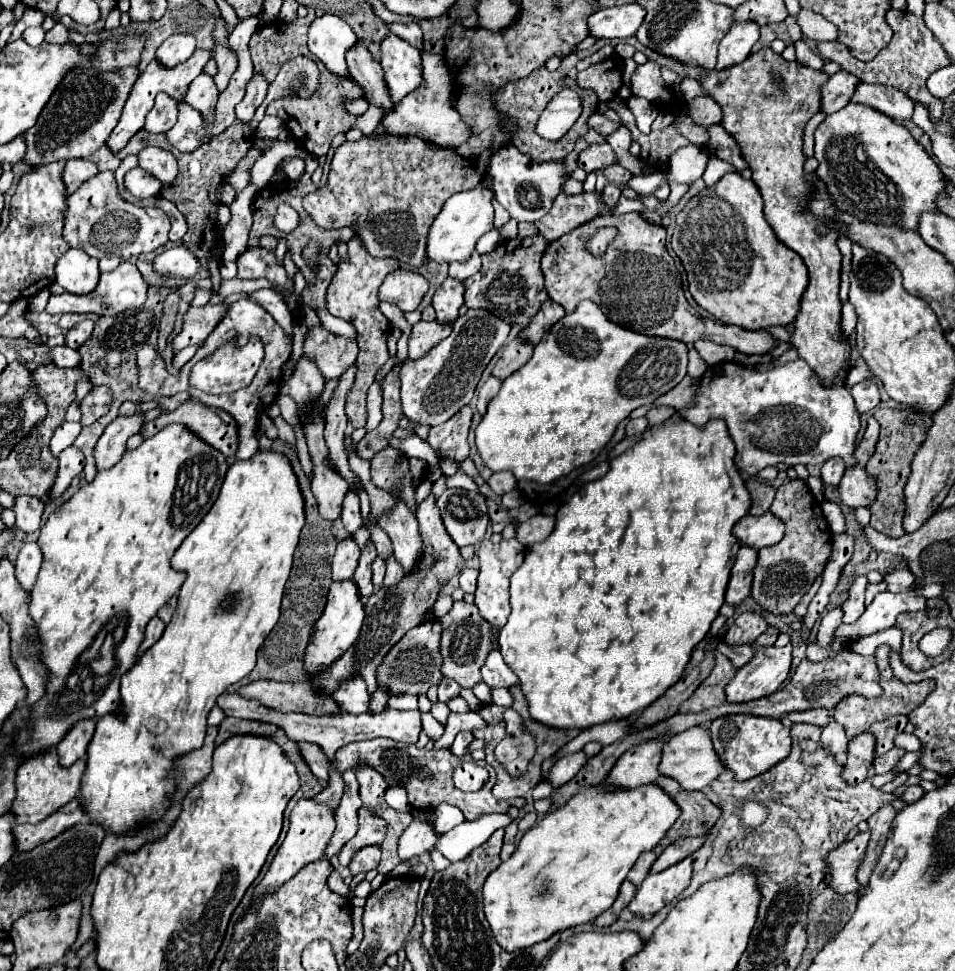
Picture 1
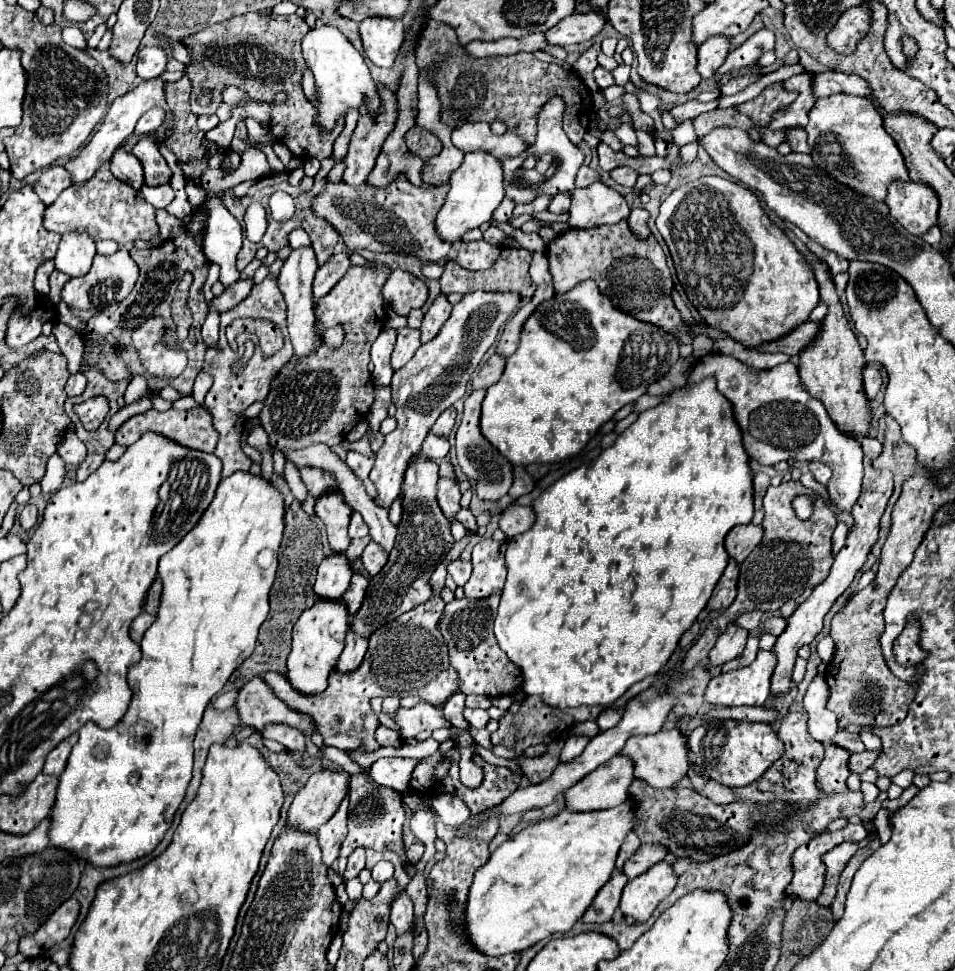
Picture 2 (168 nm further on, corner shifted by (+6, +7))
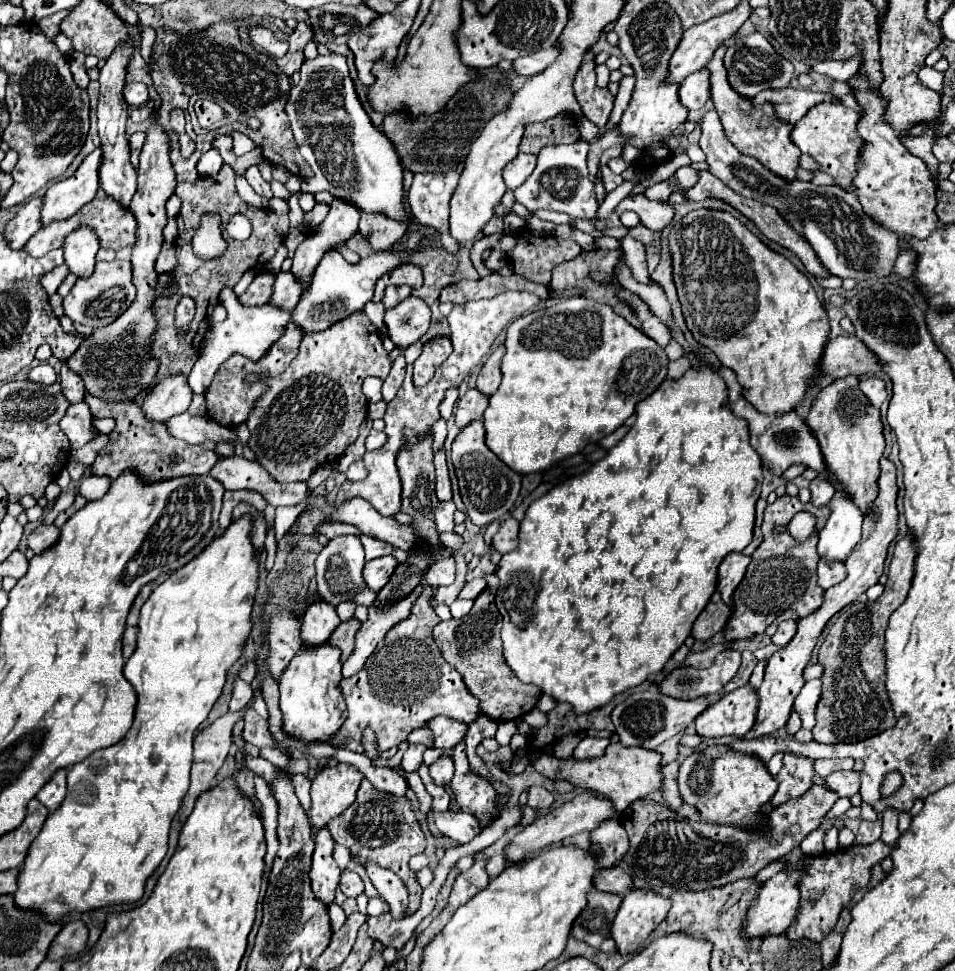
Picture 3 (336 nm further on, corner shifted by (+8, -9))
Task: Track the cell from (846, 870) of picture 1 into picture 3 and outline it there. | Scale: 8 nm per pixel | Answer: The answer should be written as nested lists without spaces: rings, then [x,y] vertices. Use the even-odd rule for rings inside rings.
[[[804,868],[798,870],[782,870],[776,876],[772,876],[770,880],[764,882],[758,898],[754,900],[752,908],[748,910],[748,920],[744,924],[744,934],[754,938],[764,938],[770,934],[782,934],[786,932],[786,928],[790,928],[790,924],[794,922],[794,916],[798,914],[798,900],[800,900],[800,892],[798,892],[798,876],[802,876]]]

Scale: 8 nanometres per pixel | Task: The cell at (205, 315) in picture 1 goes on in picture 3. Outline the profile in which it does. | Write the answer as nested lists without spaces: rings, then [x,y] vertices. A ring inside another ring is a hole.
[[[272,272],[258,274],[254,278],[254,282],[248,286],[248,290],[238,296],[238,300],[244,306],[262,306],[262,304],[266,304],[270,300],[272,284],[274,284],[274,274]]]

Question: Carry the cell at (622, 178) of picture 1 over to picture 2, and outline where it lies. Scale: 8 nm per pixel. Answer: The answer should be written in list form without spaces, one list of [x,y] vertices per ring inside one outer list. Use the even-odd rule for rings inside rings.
[[[622,166],[622,168],[616,168],[610,172],[612,180],[618,182],[620,186],[626,186],[626,188],[634,188],[636,186],[636,180],[638,180],[638,172],[628,168],[628,166]]]

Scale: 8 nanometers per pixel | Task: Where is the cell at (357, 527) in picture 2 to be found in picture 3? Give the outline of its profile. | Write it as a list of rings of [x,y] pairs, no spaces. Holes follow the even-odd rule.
[[[360,536],[360,542],[366,550],[366,560],[374,560],[378,556],[392,554],[392,550],[394,550],[394,546],[388,546],[386,542],[382,542],[378,538],[372,538],[372,536]]]

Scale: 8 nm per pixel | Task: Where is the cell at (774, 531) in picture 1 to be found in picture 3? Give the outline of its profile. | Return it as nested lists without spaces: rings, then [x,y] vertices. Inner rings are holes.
[[[730,552],[718,568],[718,590],[722,592],[724,602],[730,606],[732,606],[732,592],[740,584],[748,564],[750,564],[750,556],[742,552]]]

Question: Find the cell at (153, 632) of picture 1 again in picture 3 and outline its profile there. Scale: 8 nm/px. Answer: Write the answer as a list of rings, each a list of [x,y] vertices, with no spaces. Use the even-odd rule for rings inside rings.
[[[128,626],[126,632],[124,632],[124,640],[122,640],[122,652],[124,652],[124,658],[128,658],[134,648],[136,648],[136,638],[138,638],[138,626]]]

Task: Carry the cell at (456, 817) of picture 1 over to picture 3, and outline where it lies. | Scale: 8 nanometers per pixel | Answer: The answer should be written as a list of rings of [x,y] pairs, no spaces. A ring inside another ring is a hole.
[[[446,810],[446,812],[432,812],[434,814],[434,824],[436,828],[460,842],[460,844],[466,844],[470,842],[478,832],[480,832],[480,826],[478,826],[478,820],[472,816],[472,814],[464,814],[464,812],[454,812],[454,810]]]

